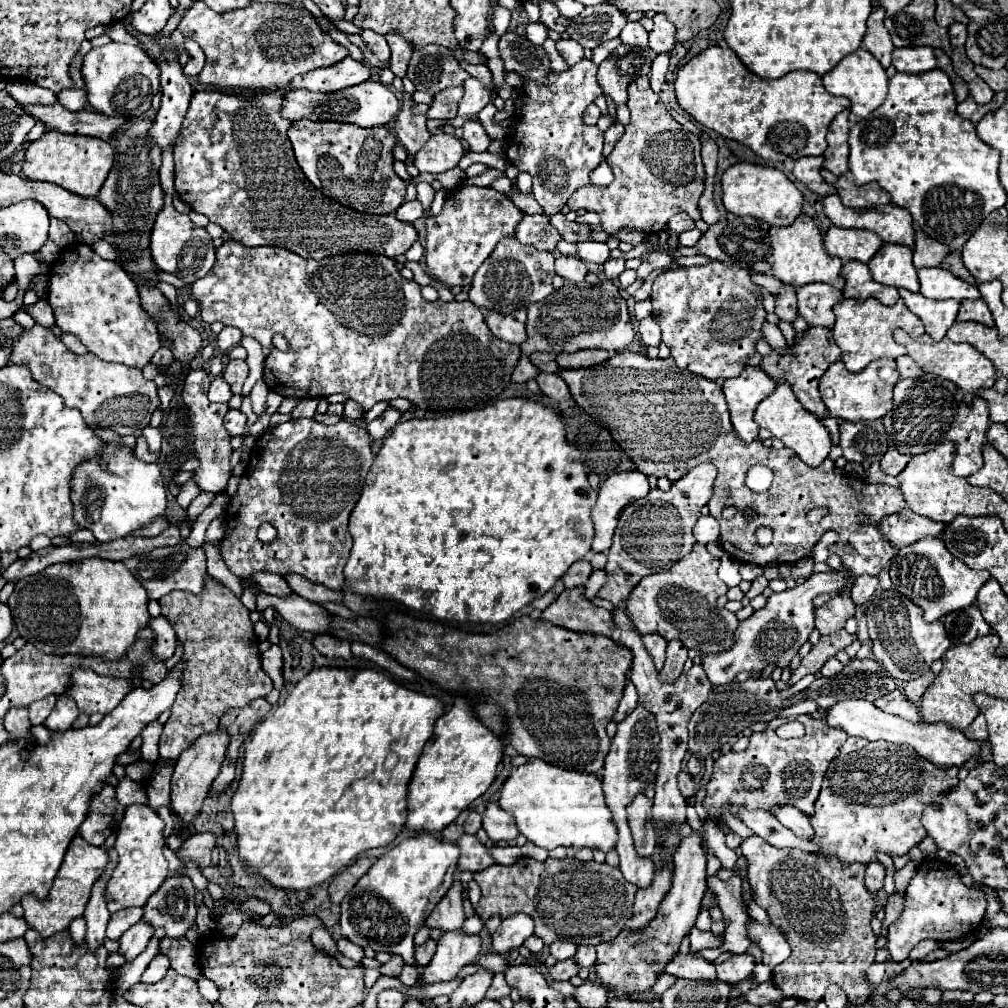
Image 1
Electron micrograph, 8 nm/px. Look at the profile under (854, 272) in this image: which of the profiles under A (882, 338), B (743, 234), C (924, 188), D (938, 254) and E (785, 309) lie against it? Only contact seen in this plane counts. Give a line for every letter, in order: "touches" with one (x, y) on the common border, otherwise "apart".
A: touches (873, 298)
B: touches (842, 276)
C: apart
D: apart
E: apart

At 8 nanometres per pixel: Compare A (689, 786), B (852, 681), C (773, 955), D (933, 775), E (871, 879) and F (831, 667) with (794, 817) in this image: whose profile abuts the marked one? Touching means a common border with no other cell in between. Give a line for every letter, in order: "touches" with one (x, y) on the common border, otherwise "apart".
A: apart
B: apart
C: apart
D: touches (811, 827)
E: apart
F: apart

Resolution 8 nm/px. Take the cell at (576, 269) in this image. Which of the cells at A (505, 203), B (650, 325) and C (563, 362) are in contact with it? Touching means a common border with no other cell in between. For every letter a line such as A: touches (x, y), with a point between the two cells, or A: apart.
A: apart
B: apart
C: apart

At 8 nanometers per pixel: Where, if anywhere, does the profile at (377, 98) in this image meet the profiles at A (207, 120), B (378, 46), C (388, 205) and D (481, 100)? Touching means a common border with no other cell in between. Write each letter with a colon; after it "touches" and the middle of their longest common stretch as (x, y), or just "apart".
A: touches (280, 110)
B: apart
C: touches (341, 122)
D: apart

